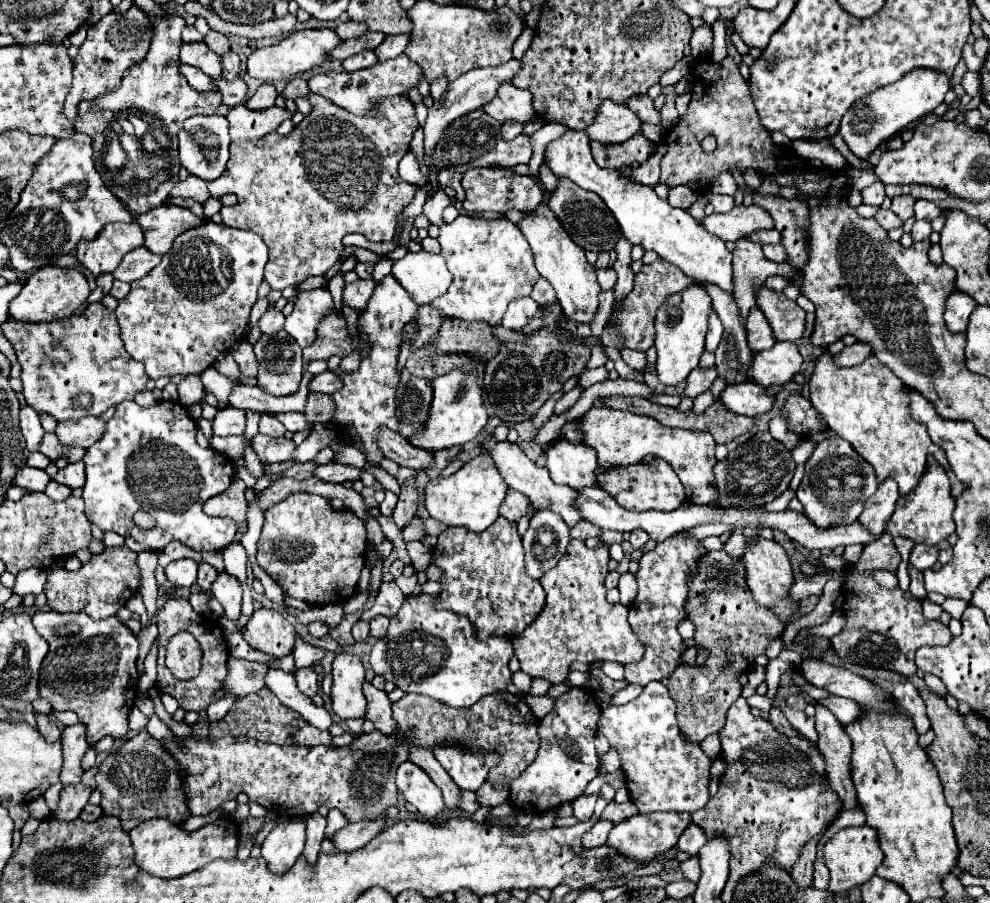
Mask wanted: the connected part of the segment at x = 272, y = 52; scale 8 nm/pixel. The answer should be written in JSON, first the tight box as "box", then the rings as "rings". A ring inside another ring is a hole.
{"box":[248,29,340,83],"rings":[[[332,29],[296,31],[290,37],[278,41],[276,45],[252,51],[250,57],[248,57],[248,75],[256,77],[256,79],[262,79],[266,83],[280,81],[280,79],[290,79],[298,73],[304,73],[304,71],[310,71],[310,69],[322,65],[326,61],[326,53],[332,51],[338,43],[340,43],[340,39]]]}

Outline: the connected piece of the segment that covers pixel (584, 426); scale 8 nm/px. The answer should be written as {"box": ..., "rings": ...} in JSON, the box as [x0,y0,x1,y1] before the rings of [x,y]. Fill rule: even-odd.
{"box":[580,407,716,505],"rings":[[[592,407],[580,417],[580,433],[586,445],[594,447],[598,451],[598,463],[600,467],[614,467],[614,465],[630,465],[640,461],[646,455],[662,457],[680,477],[686,499],[696,505],[710,505],[716,501],[716,483],[714,483],[714,439],[710,433],[700,431],[680,431],[680,429],[668,429],[660,427],[652,417],[634,415],[630,411],[618,411],[610,407]]]}

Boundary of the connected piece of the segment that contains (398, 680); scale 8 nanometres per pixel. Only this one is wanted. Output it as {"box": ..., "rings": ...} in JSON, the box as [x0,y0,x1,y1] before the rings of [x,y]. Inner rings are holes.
{"box":[370,595,512,707],"rings":[[[414,595],[390,617],[388,633],[372,647],[370,665],[376,675],[396,683],[406,693],[428,695],[450,707],[472,707],[484,695],[506,691],[512,677],[508,669],[512,655],[508,635],[480,641],[468,619],[456,613],[436,611],[432,607],[432,595]]]}

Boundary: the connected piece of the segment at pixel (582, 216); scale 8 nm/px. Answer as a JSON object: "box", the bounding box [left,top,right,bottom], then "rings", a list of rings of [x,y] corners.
{"box":[548,179,622,251],"rings":[[[560,179],[558,189],[552,193],[548,205],[562,221],[562,227],[568,231],[572,241],[586,251],[608,251],[610,247],[614,247],[614,241],[622,237],[618,223],[604,201],[596,193],[576,187],[576,183],[572,183],[570,179]]]}

